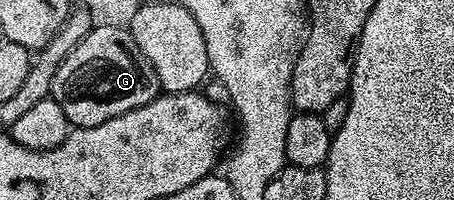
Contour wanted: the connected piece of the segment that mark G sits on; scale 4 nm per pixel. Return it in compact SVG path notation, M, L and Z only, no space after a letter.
M107 23L104 27L99 25L92 26L88 35L86 35L77 46L61 61L57 73L51 82L50 98L65 109L65 117L70 121L72 128L92 127L101 125L101 121L109 121L113 117L121 117L121 113L129 113L129 109L137 109L149 101L153 101L161 94L159 78L149 65L145 53L137 49L137 41L133 41L130 30L126 26L114 27Z

